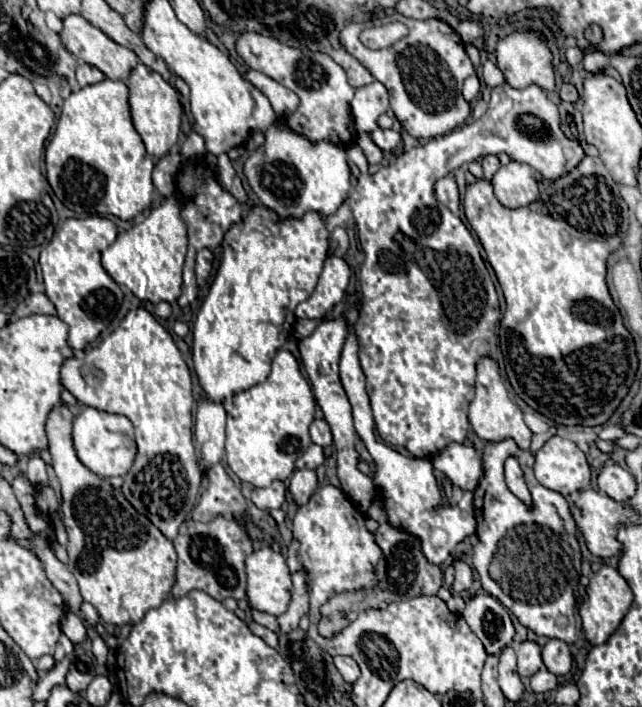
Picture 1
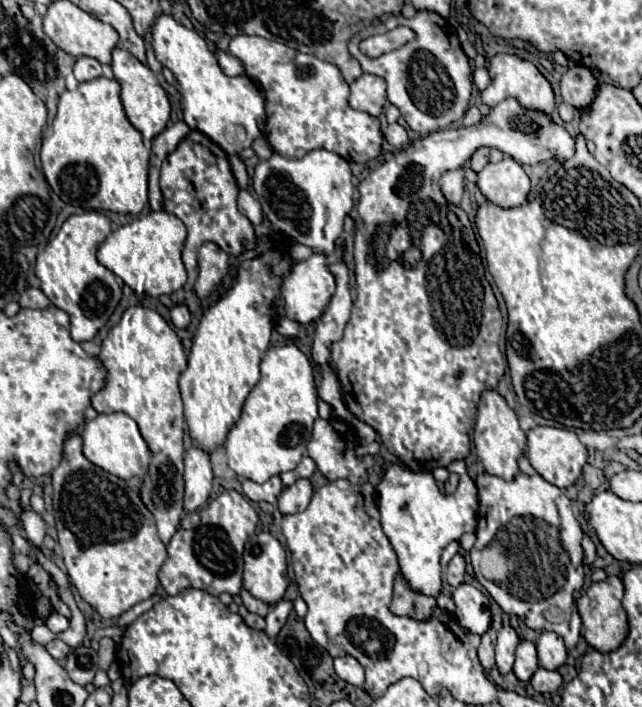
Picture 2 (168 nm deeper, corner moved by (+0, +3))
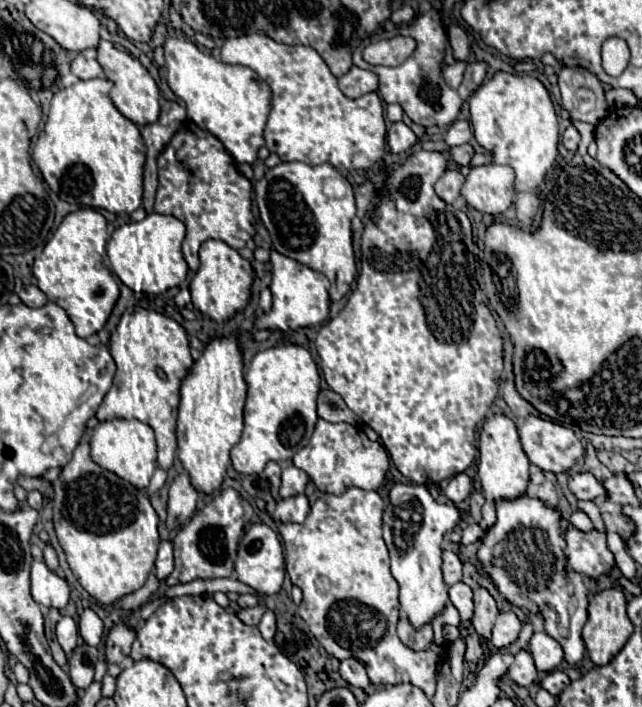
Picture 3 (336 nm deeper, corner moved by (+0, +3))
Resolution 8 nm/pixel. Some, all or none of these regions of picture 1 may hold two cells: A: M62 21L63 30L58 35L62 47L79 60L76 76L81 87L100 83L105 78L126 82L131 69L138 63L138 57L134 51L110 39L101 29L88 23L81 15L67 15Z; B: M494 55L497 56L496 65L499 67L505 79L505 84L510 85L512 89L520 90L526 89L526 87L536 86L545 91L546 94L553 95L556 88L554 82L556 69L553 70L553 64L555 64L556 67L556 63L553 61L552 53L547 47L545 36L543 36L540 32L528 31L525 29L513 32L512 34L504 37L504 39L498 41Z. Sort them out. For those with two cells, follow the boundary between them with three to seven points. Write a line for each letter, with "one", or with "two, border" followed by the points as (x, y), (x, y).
A: two, border (79, 61), (81, 60), (96, 66), (106, 77)
B: one

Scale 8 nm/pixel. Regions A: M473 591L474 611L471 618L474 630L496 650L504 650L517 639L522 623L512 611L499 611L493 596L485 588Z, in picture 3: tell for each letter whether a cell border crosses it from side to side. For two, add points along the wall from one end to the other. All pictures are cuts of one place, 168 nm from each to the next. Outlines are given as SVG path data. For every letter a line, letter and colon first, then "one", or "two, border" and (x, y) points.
A: two, border (500, 611), (494, 619), (488, 643)

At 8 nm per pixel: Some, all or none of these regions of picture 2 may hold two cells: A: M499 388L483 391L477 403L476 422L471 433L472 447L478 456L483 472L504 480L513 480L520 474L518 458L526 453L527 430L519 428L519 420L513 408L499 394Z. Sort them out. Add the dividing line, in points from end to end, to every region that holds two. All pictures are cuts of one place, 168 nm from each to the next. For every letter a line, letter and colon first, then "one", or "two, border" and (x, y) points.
A: one

